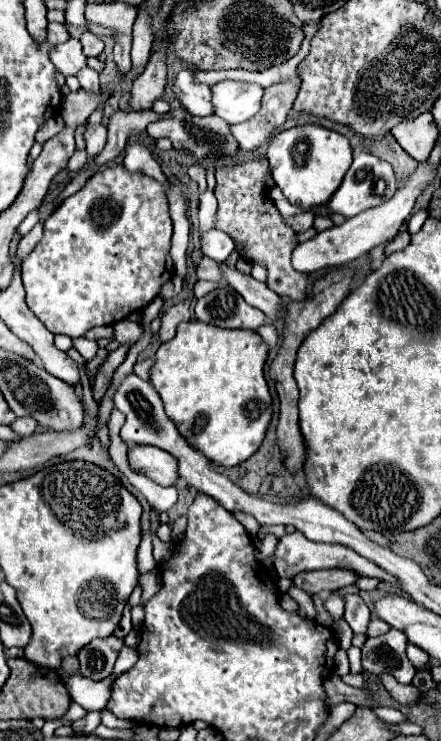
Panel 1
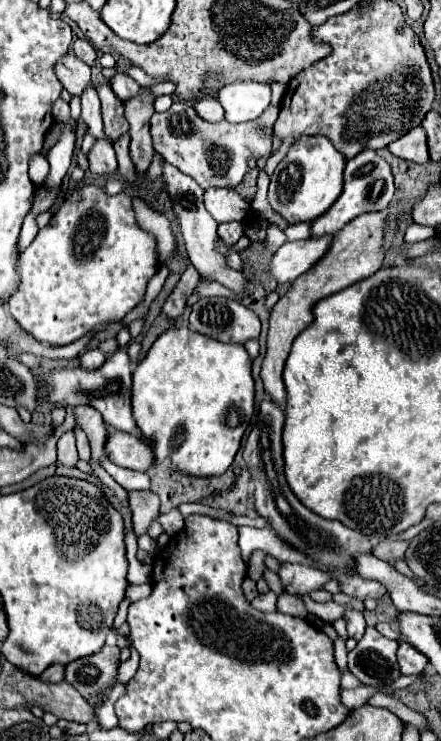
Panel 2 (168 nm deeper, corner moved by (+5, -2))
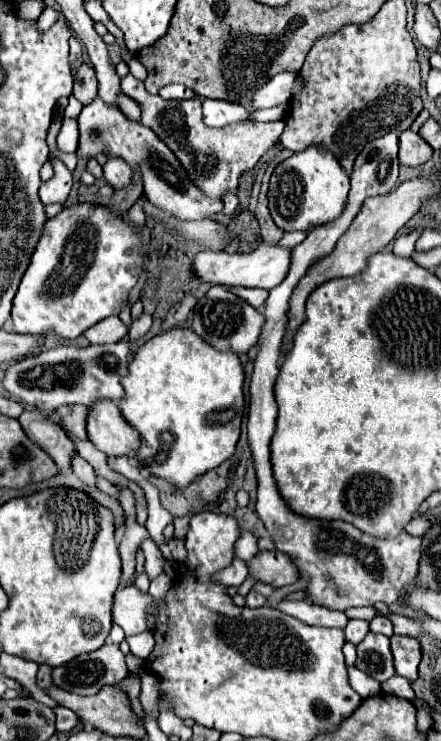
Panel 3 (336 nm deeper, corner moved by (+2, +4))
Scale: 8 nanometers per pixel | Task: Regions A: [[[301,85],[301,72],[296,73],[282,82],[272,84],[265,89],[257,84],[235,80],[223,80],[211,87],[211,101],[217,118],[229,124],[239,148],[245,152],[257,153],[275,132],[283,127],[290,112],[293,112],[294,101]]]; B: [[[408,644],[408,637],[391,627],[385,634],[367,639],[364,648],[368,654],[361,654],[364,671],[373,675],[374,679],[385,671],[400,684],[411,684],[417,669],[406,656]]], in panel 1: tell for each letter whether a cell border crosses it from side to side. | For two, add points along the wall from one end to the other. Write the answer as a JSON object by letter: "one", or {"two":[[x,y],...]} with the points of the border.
{"A":{"two":[[264,89],[260,98],[260,107],[255,114],[243,122],[229,125]]},"B":"one"}

